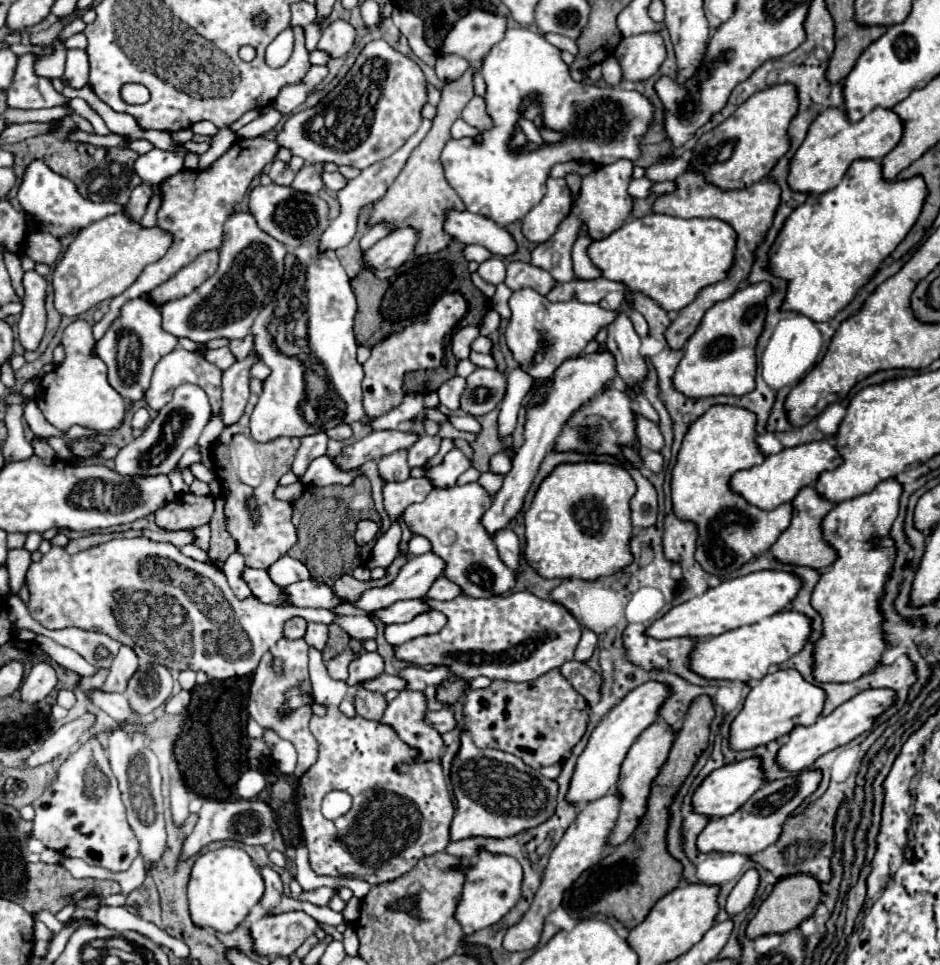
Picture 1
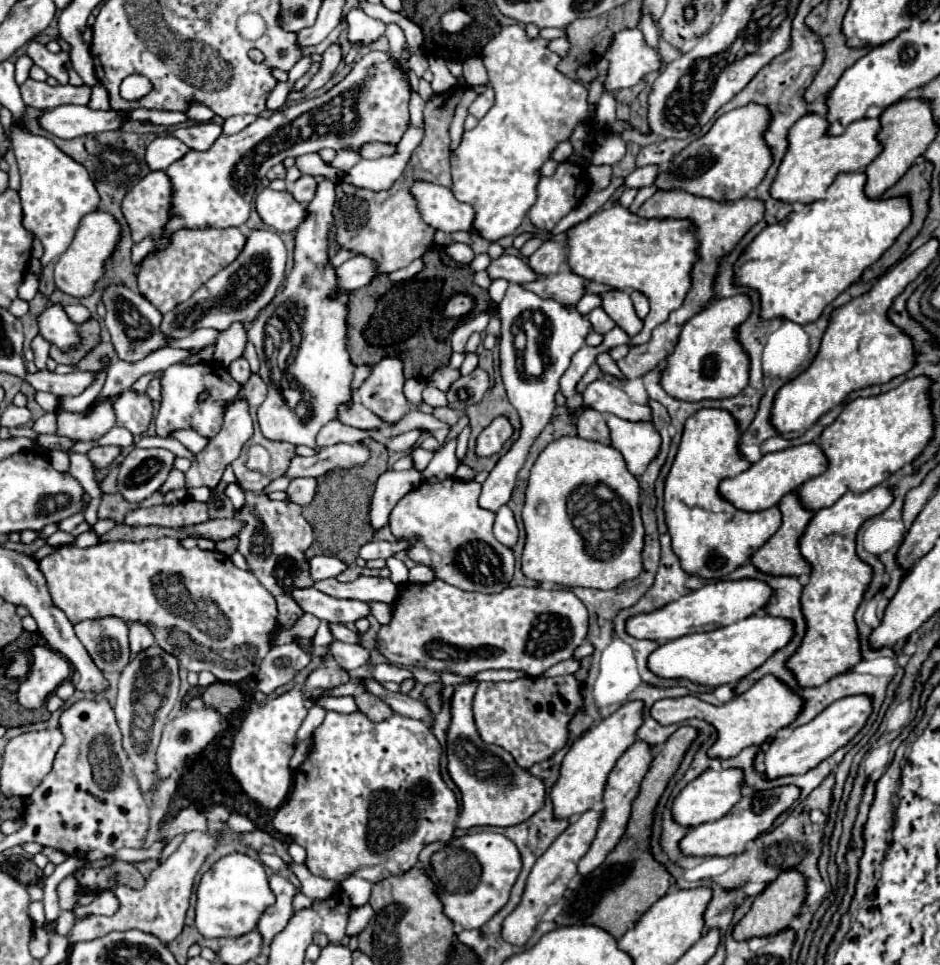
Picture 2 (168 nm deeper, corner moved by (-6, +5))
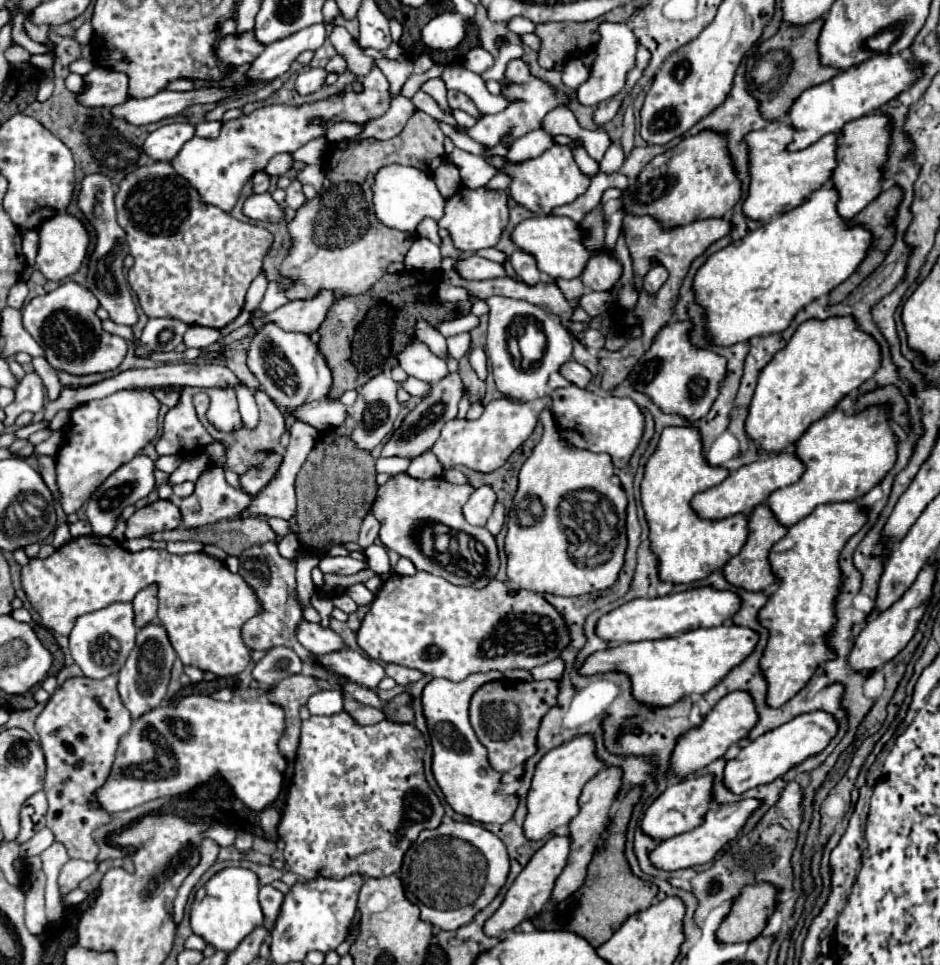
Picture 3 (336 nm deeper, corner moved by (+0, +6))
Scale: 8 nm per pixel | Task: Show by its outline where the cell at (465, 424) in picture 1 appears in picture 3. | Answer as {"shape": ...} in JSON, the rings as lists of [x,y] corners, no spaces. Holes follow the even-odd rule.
{"shape":[[[409,376],[405,382],[401,382],[401,388],[407,390],[411,396],[421,396],[423,398],[425,394],[429,394],[429,384],[423,382],[423,380],[417,380],[413,376]]]}

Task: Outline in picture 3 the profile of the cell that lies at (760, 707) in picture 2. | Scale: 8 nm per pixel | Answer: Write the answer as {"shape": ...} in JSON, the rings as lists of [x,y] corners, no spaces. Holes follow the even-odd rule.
{"shape":[[[741,692],[727,694],[725,698],[721,698],[721,702],[717,702],[711,708],[711,712],[703,718],[703,722],[697,728],[687,730],[685,734],[681,734],[677,738],[675,750],[669,760],[667,776],[681,776],[683,778],[691,772],[705,768],[713,760],[721,758],[729,750],[731,744],[737,744],[739,740],[743,740],[755,724],[757,724],[757,714],[755,714],[755,706],[753,706],[753,700],[749,698],[749,694],[741,694]]]}

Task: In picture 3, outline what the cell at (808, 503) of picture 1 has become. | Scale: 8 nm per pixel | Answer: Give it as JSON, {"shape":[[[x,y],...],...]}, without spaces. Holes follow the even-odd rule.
{"shape":[[[763,504],[763,506],[759,506],[759,508],[753,512],[753,516],[751,516],[751,520],[749,520],[749,532],[751,532],[751,534],[747,536],[747,542],[745,542],[745,546],[741,548],[741,552],[739,552],[737,556],[733,556],[733,558],[725,564],[723,576],[725,576],[725,580],[727,580],[731,586],[737,586],[737,588],[743,588],[743,590],[749,590],[749,592],[769,592],[769,590],[773,590],[773,586],[775,586],[777,580],[773,578],[773,572],[771,572],[767,554],[769,554],[771,546],[787,534],[787,528],[783,528],[783,526],[775,520],[775,516],[773,516],[771,510],[767,508],[767,504]]]}

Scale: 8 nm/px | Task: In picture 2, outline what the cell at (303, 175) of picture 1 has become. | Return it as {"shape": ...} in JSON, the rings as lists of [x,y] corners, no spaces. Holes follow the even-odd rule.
{"shape":[[[301,175],[291,187],[291,195],[301,203],[309,203],[315,197],[315,191],[317,191],[317,179],[311,175]]]}

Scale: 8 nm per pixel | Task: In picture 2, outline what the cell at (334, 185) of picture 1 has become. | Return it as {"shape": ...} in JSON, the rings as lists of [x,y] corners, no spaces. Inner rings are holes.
{"shape":[[[309,153],[309,155],[301,155],[295,159],[295,165],[299,167],[299,171],[303,175],[313,175],[313,177],[323,177],[323,179],[331,179],[333,183],[339,183],[343,179],[343,171],[335,169],[333,165],[325,163],[317,153]]]}

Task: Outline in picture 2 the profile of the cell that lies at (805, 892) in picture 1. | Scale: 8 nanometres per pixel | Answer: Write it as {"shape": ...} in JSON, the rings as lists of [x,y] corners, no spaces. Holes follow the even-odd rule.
{"shape":[[[797,869],[793,871],[783,871],[775,881],[771,881],[765,891],[753,901],[751,911],[739,921],[739,925],[733,929],[733,937],[737,941],[747,941],[751,937],[767,937],[767,935],[777,935],[783,929],[789,927],[789,923],[799,915],[803,903],[807,897],[807,883],[805,875]]]}

